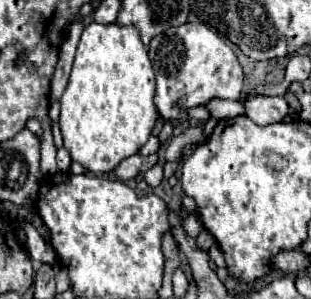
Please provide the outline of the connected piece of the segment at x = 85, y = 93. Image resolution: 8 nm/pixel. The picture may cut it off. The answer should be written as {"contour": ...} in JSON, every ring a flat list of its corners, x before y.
{"contour":[[90,23,88,27,84,27,76,49,70,81,60,97,60,129,64,149,70,153,72,161,78,161,90,173,112,173,120,161,138,153,140,147,148,141,158,119,154,91,154,69,148,59,148,51,134,27,120,27,116,23]]}

